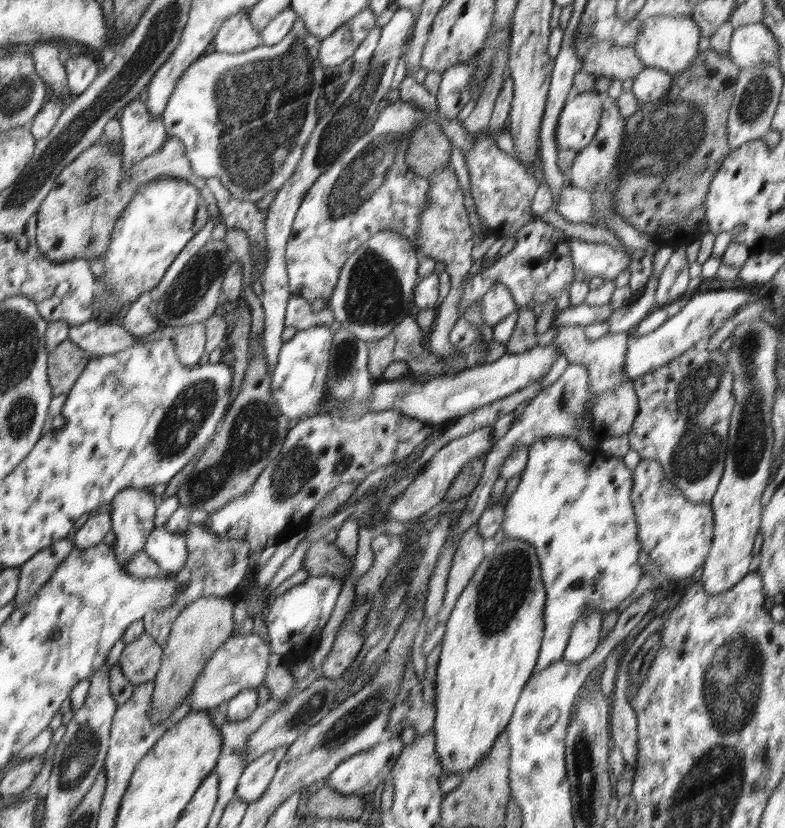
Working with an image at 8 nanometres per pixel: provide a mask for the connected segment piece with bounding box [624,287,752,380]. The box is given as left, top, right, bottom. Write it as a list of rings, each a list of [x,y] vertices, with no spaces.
[[[740,287],[689,294],[687,296],[688,301],[680,309],[680,312],[671,316],[656,330],[644,336],[629,337],[624,361],[625,376],[633,380],[652,372],[655,368],[664,366],[664,364],[678,358],[678,356],[692,347],[702,346],[726,320],[731,319],[736,314],[742,304],[746,304],[751,295],[752,292]]]

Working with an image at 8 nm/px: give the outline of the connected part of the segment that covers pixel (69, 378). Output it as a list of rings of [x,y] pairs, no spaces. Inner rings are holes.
[[[70,340],[61,342],[50,351],[50,384],[54,384],[54,397],[67,396],[72,391],[92,355]]]

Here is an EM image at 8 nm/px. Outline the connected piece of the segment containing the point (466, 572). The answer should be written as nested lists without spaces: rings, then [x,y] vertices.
[[[475,522],[466,532],[463,532],[454,553],[447,578],[446,598],[438,612],[438,625],[444,626],[448,622],[458,598],[485,557],[482,548],[484,548],[484,538],[479,535],[477,522]]]

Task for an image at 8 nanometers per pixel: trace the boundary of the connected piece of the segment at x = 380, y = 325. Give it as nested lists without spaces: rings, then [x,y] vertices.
[[[381,230],[345,260],[326,309],[334,313],[341,328],[360,340],[368,342],[386,338],[414,312],[413,294],[419,266],[416,255],[415,247],[406,236]]]

